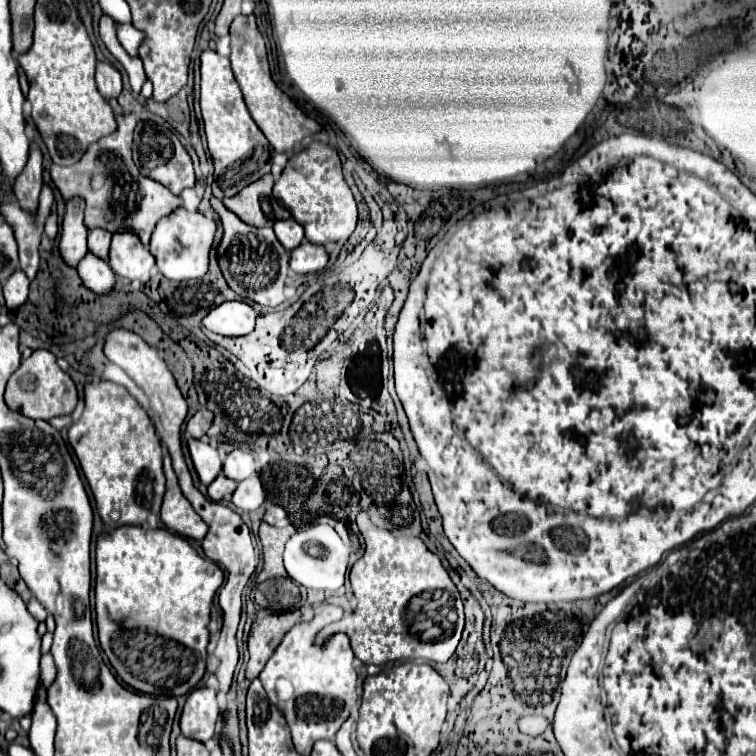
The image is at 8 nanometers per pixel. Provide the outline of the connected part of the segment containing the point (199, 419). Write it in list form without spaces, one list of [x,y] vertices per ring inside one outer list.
[[[201,409],[201,411],[197,411],[197,413],[187,421],[185,431],[187,431],[187,435],[199,439],[199,437],[203,437],[203,435],[207,433],[207,429],[211,427],[211,423],[213,423],[213,413],[207,411],[207,409]]]

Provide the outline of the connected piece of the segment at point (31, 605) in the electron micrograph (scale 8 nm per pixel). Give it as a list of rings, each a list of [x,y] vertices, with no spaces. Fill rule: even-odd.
[[[31,597],[31,599],[27,601],[27,609],[29,609],[29,613],[31,613],[31,615],[35,615],[35,619],[37,619],[37,621],[45,621],[47,611],[45,611],[45,607],[43,607],[35,597]]]

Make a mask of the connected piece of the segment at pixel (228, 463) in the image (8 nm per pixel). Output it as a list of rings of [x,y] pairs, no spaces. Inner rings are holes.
[[[243,449],[231,451],[223,461],[223,475],[233,481],[243,481],[243,479],[251,477],[251,473],[255,473],[255,471],[257,469],[255,469],[253,457]]]

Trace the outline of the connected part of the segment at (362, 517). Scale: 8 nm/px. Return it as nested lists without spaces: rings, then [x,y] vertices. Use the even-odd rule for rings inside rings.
[[[363,511],[357,515],[357,527],[367,545],[365,555],[351,567],[349,575],[357,609],[339,621],[339,629],[349,637],[355,657],[365,665],[385,665],[387,661],[415,657],[445,663],[447,635],[451,635],[451,629],[457,629],[455,633],[463,629],[463,605],[461,599],[453,601],[447,593],[447,569],[421,539],[395,537],[391,531],[375,527]],[[449,613],[453,613],[451,629],[447,627]],[[433,627],[441,629],[441,633],[431,635]]]

